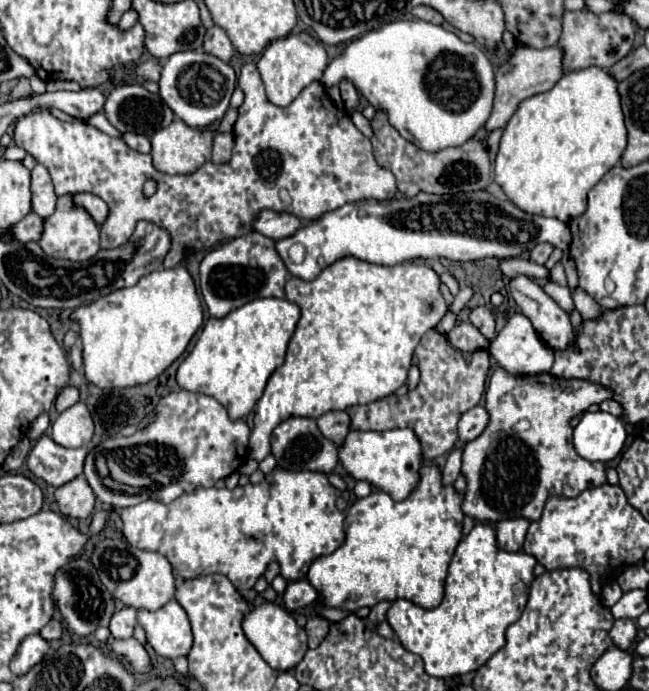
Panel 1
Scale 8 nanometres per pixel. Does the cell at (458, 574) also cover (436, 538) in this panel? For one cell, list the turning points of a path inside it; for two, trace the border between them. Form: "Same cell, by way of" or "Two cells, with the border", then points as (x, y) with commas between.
Two cells, with the border (391, 603), (394, 600), (404, 599), (410, 600), (410, 602), (426, 610), (437, 608), (444, 599), (445, 581), (448, 577), (449, 565), (463, 535)

